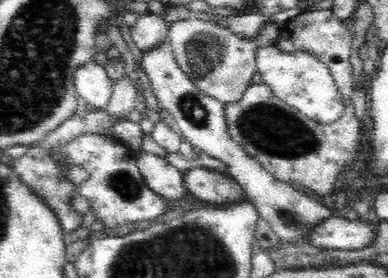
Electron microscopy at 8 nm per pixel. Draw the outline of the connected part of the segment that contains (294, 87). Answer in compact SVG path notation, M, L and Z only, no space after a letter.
M276 45L258 48L256 57L257 72L262 75L263 84L286 105L294 107L308 119L329 123L342 118L346 109L344 100L336 87L331 71L318 56L310 52L286 52Z

